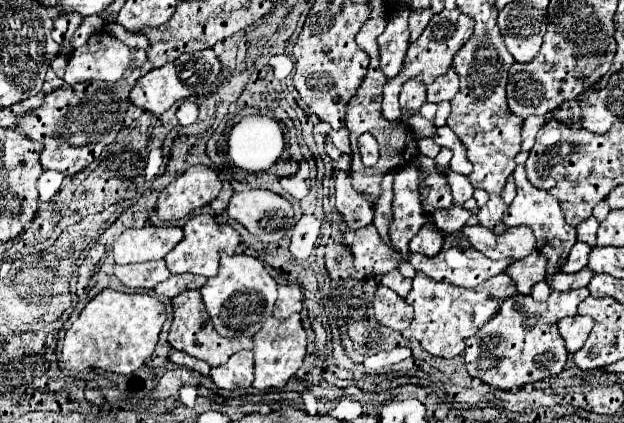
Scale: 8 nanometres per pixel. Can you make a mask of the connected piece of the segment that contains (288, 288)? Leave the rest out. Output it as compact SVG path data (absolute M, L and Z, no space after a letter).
M282 285L278 289L278 299L274 305L274 317L288 319L292 313L302 311L302 291L300 285Z

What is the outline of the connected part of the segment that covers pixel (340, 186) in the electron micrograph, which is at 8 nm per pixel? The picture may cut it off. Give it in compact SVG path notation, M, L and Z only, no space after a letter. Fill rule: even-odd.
M340 171L336 177L336 207L352 231L372 223L374 209L370 207L368 199L358 195L358 191L352 187L350 173L346 171Z

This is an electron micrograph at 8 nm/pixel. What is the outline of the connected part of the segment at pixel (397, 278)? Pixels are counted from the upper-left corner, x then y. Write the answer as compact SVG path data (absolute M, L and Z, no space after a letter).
M390 271L390 273L386 273L380 283L382 283L384 287L390 287L392 291L396 291L400 297L406 297L408 291L410 291L410 287L412 287L410 281L406 281L406 279L400 275L400 271Z

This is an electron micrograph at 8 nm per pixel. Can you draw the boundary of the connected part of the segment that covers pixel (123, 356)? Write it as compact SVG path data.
M104 289L98 293L72 323L64 337L62 359L66 369L104 369L120 375L138 371L154 353L164 325L164 303L146 293L120 293Z

